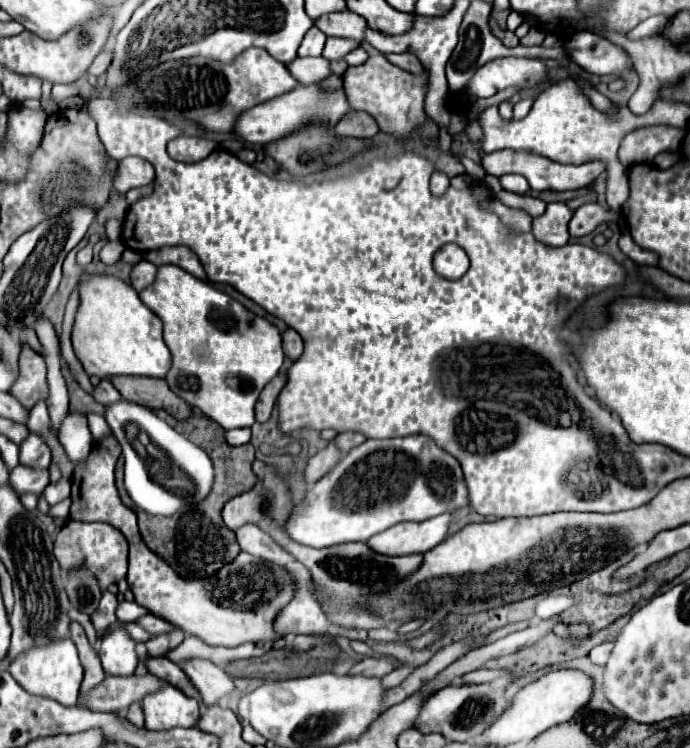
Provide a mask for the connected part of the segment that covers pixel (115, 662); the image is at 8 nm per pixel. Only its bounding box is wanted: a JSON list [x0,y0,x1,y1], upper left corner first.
[99,623,137,675]

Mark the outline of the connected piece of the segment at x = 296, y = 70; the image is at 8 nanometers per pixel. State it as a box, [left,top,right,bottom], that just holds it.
[287,57,331,85]

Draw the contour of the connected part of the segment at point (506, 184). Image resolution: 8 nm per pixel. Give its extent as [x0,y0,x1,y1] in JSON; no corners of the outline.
[499,174,530,194]

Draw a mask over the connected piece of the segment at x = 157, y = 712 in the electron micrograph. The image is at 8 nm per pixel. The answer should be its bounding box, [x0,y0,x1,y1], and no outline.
[143,681,199,731]

